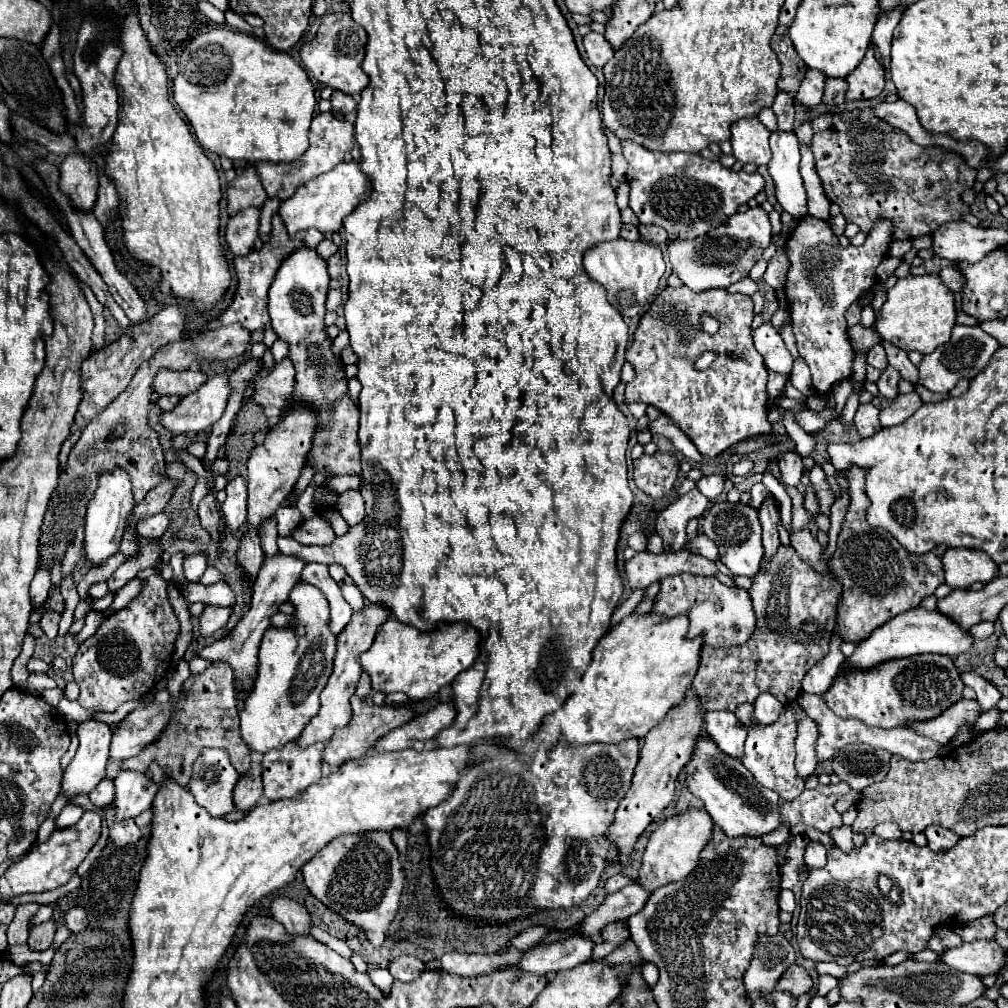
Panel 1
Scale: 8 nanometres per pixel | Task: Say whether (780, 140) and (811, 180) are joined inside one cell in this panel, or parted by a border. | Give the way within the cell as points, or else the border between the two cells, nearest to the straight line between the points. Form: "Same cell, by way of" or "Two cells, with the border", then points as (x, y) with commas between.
Two cells, with the border (801, 145), (801, 161), (799, 170), (800, 175), (803, 179), (803, 186), (806, 188), (807, 193), (807, 214)

